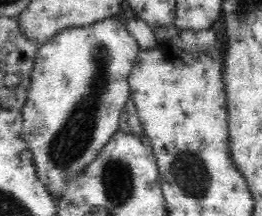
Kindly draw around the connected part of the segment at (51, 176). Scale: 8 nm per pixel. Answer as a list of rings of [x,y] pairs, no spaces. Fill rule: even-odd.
[[[117,16],[88,26],[61,30],[39,46],[31,76],[31,87],[27,93],[27,101],[21,109],[22,136],[32,153],[39,179],[57,199],[62,197],[69,179],[80,174],[120,131],[119,120],[123,107],[131,97],[128,77],[139,52],[137,39],[129,33]]]

